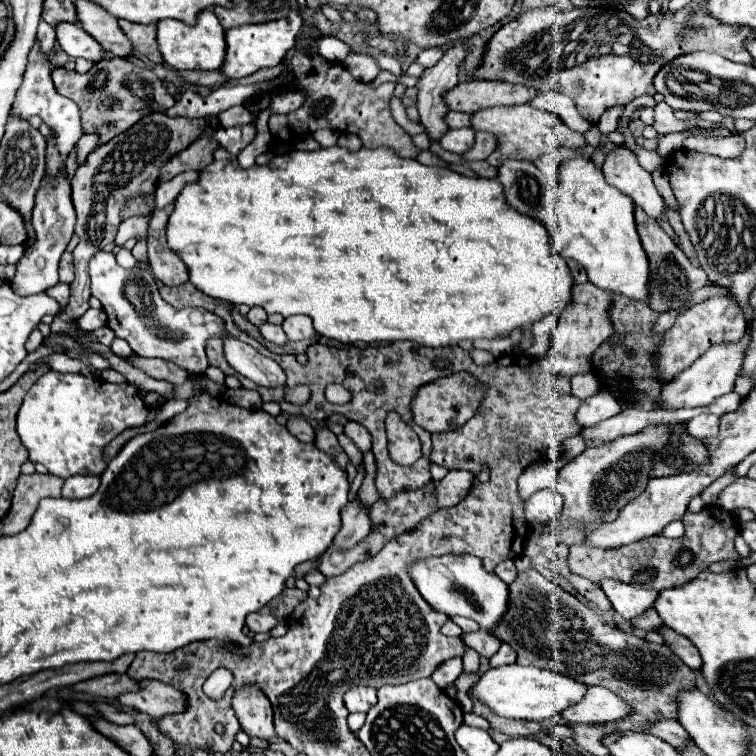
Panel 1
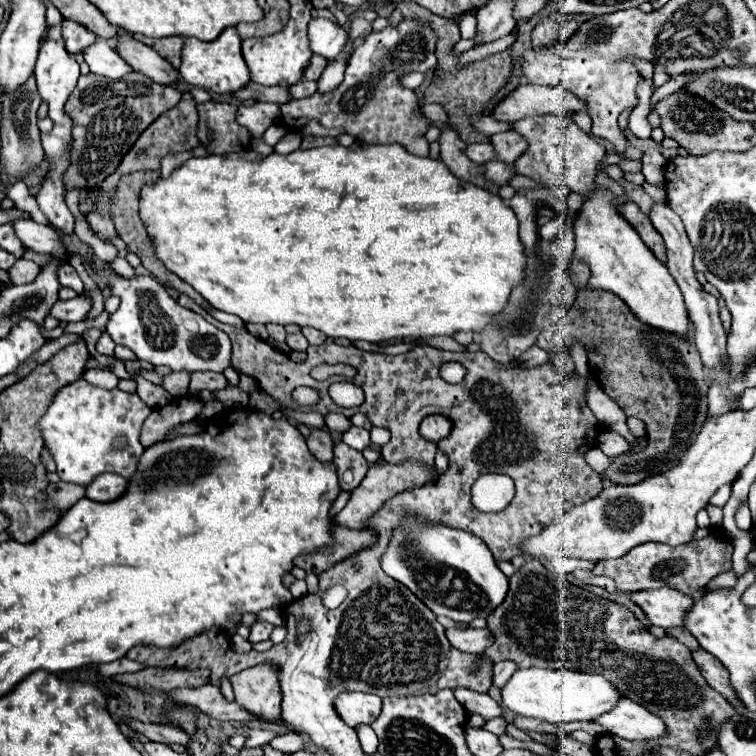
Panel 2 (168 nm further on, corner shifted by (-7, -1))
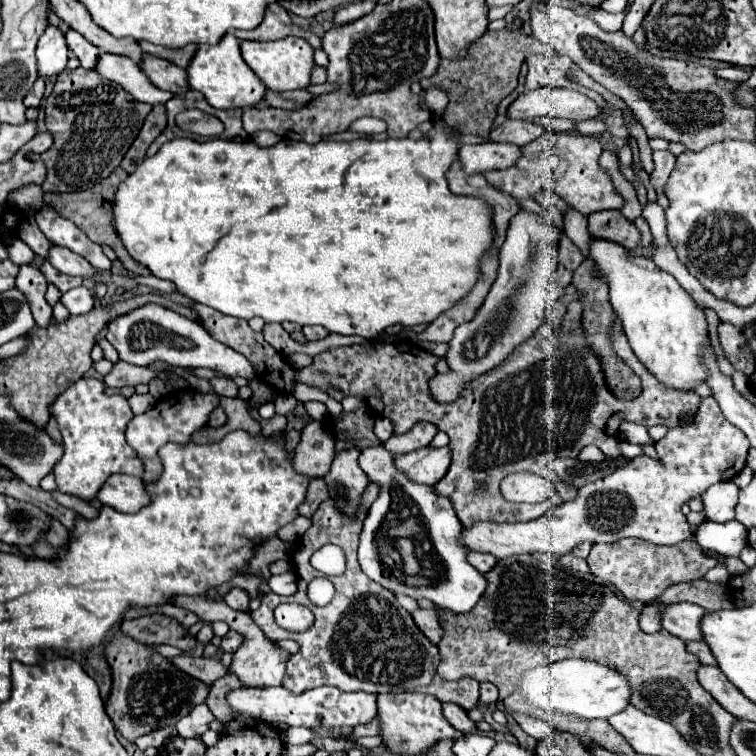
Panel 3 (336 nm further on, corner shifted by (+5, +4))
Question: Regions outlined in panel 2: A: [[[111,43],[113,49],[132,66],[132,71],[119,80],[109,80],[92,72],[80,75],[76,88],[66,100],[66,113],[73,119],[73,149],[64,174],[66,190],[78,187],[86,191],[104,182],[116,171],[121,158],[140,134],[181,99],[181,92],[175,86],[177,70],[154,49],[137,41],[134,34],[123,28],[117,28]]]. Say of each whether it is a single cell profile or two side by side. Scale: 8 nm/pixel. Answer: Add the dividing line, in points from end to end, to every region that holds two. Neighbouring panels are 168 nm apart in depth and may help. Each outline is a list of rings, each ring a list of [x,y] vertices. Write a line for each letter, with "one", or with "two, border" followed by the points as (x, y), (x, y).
A: two, border (132, 70), (142, 72), (157, 82), (174, 85)

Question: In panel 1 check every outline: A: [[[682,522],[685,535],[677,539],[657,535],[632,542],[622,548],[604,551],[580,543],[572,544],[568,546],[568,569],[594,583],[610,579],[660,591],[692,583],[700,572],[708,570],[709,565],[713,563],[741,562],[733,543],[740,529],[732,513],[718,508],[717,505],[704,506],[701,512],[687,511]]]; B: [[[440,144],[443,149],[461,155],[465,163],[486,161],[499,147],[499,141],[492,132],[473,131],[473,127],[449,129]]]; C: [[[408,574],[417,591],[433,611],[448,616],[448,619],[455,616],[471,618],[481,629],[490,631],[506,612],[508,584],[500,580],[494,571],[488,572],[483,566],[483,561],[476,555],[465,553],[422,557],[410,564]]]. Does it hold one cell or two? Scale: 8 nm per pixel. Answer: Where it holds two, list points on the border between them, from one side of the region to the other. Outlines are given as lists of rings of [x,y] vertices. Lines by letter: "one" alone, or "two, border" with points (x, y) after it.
A: one
B: two, border (476, 131), (474, 144), (461, 155)
C: one

